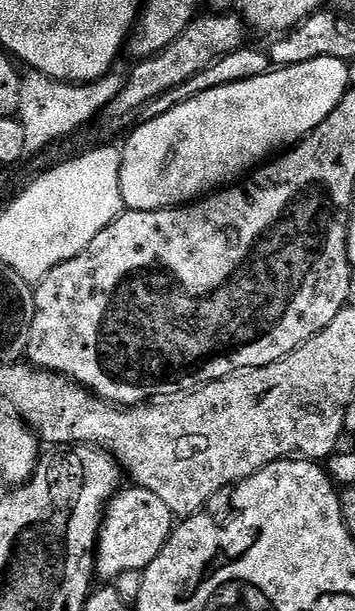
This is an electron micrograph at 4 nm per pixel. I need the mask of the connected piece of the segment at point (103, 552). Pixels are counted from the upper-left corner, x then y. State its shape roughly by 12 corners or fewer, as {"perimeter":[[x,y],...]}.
{"perimeter":[[125,488],[105,507],[98,579],[144,572],[175,529],[155,492]]}

